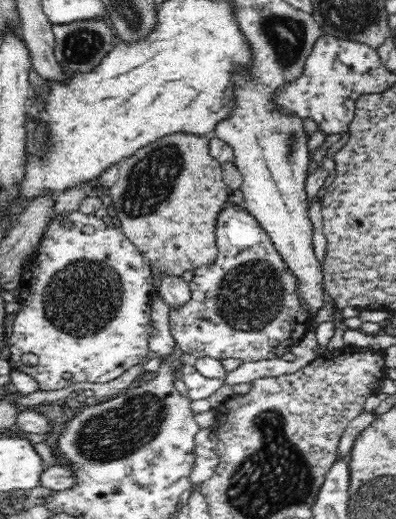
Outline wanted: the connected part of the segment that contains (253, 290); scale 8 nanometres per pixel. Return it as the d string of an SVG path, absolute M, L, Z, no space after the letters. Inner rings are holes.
M226 201L216 221L215 235L218 258L212 264L204 264L194 270L194 278L189 283L190 301L182 308L169 312L177 352L188 352L196 358L239 358L245 363L280 359L286 352L296 350L298 342L313 326L313 317L304 307L298 295L298 283L292 277L292 271L286 267L286 262L278 255L268 233L249 211Z

